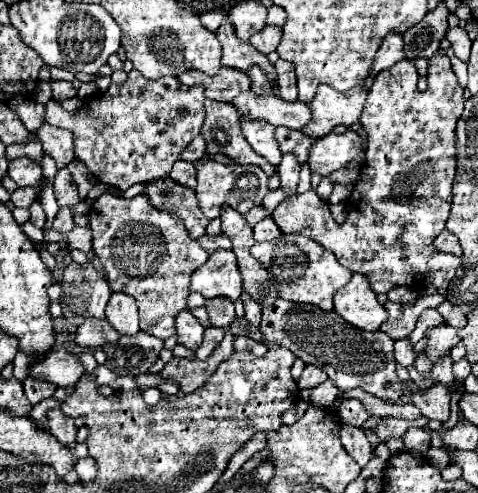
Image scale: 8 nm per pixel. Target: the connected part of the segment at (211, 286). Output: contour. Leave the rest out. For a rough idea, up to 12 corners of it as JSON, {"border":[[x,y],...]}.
{"border":[[214,251],[190,291],[206,299],[242,293],[236,255]]}

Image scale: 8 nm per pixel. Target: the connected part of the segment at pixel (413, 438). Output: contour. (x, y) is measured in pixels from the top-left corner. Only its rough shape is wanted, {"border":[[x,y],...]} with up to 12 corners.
{"border":[[408,429],[402,435],[406,451],[426,457],[430,435],[422,429]]}

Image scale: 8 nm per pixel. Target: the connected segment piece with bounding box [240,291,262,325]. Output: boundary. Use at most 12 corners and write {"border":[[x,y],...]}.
{"border":[[242,293],[246,317],[250,323],[260,323],[260,305],[246,293]]}

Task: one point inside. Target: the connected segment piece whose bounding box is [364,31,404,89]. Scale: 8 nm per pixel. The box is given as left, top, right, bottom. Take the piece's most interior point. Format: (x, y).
(391, 51)

